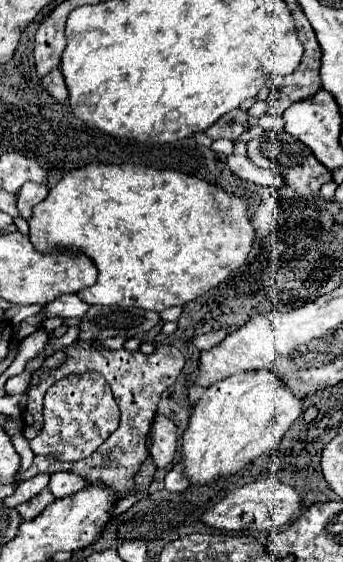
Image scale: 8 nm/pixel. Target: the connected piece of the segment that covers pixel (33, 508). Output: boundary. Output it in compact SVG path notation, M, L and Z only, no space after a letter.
M44 489L44 491L42 491L40 495L36 495L32 501L18 505L16 511L22 515L24 521L32 521L34 517L38 517L38 515L40 515L50 503L54 503L54 501L56 501L56 497L54 497L48 489Z

